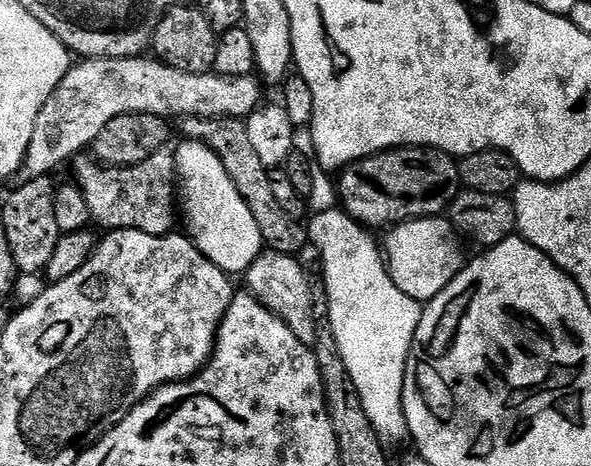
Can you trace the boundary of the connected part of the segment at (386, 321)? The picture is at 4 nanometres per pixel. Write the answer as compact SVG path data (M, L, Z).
M339 207L336 208L328 208L325 212L318 213L316 217L313 215L306 224L309 241L320 247L320 260L324 263L328 325L332 327L332 333L338 342L338 350L342 350L342 362L346 362L346 370L350 370L354 386L358 386L358 398L362 398L362 406L366 410L366 418L370 418L370 426L374 426L374 430L385 445L392 446L399 440L409 439L402 390L408 356L412 353L412 343L418 330L422 304L421 301L402 294L402 290L394 286L392 277L388 274L385 253L372 237L375 235L369 229L357 224L353 216Z

